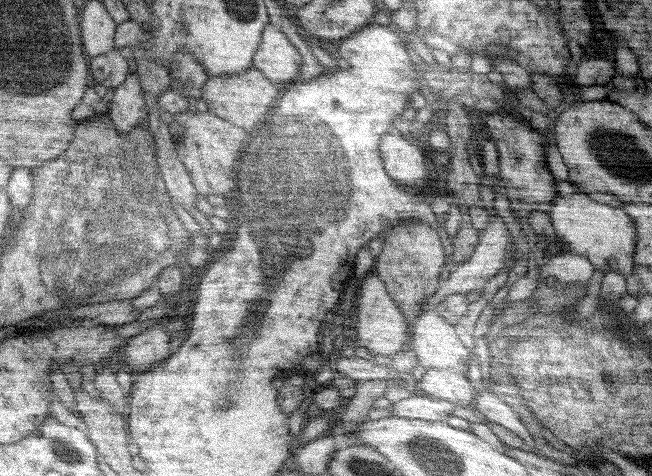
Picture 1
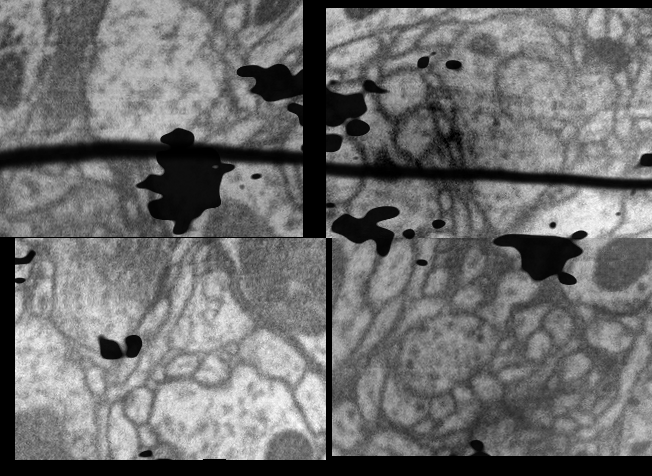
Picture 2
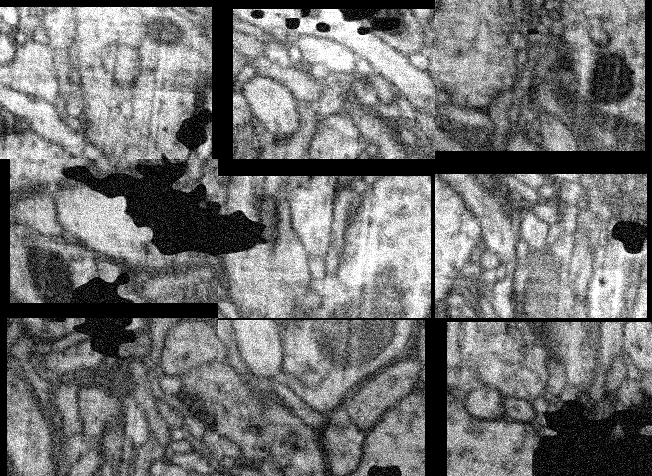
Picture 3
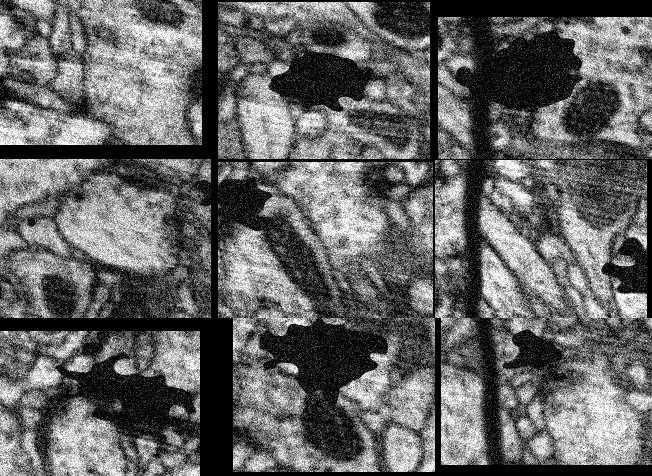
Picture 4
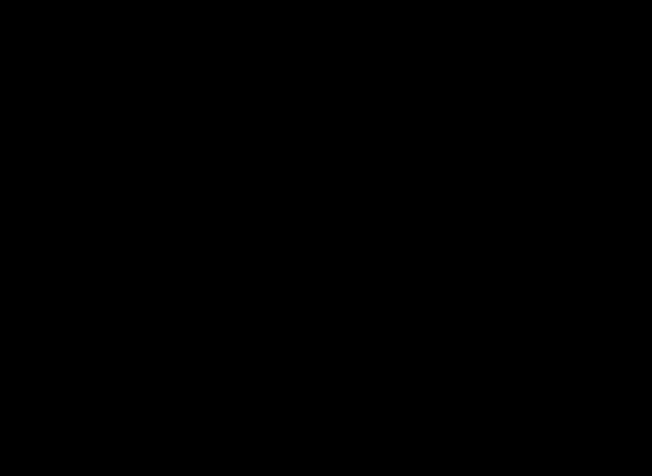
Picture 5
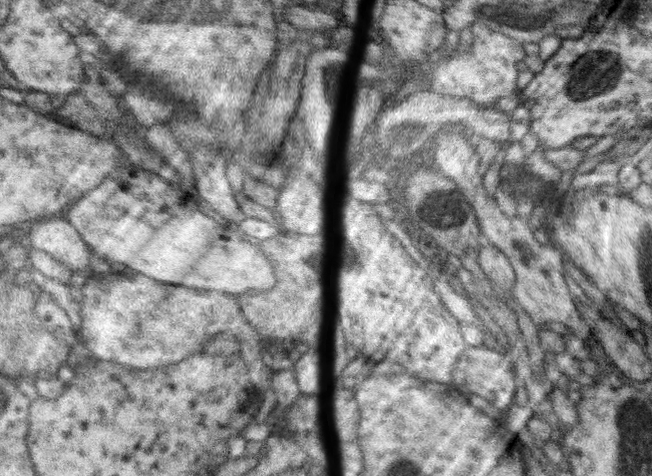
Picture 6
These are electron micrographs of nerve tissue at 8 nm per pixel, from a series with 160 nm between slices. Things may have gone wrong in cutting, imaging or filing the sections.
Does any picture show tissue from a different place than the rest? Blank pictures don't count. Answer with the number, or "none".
none

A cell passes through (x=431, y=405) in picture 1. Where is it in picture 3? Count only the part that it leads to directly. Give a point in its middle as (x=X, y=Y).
(x=317, y=50)

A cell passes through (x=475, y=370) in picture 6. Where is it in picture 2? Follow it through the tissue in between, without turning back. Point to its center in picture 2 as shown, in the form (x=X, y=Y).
(x=211, y=371)

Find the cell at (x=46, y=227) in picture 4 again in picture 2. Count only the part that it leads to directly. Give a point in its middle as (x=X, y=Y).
(x=640, y=213)

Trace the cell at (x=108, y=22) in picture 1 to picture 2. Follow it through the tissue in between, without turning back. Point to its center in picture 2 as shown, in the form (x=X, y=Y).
(x=123, y=446)

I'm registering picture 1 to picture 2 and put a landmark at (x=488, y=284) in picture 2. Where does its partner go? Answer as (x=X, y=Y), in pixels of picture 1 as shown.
(x=473, y=129)

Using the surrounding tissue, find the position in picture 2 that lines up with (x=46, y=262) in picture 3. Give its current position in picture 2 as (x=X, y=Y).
(x=619, y=251)

